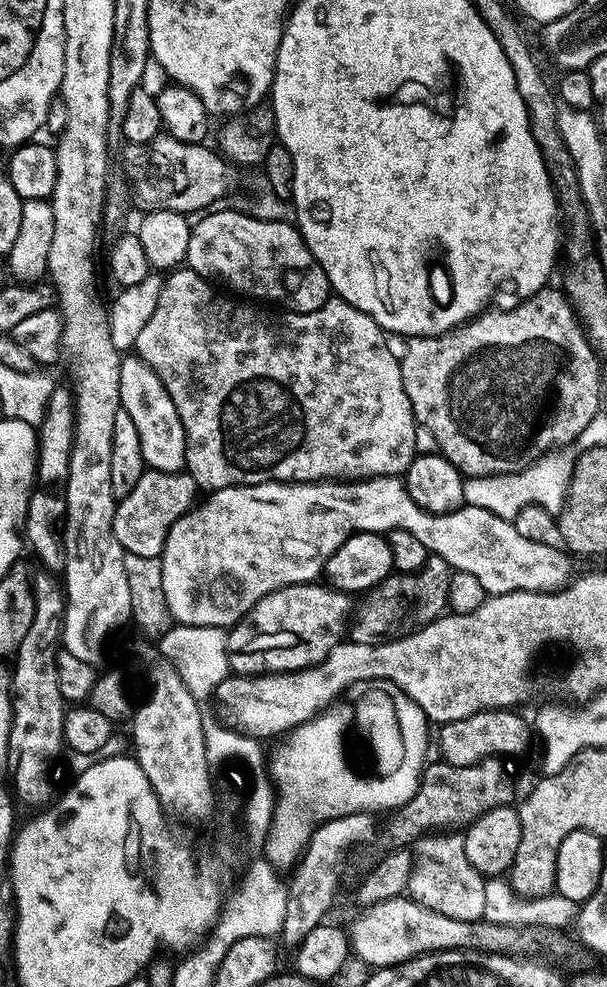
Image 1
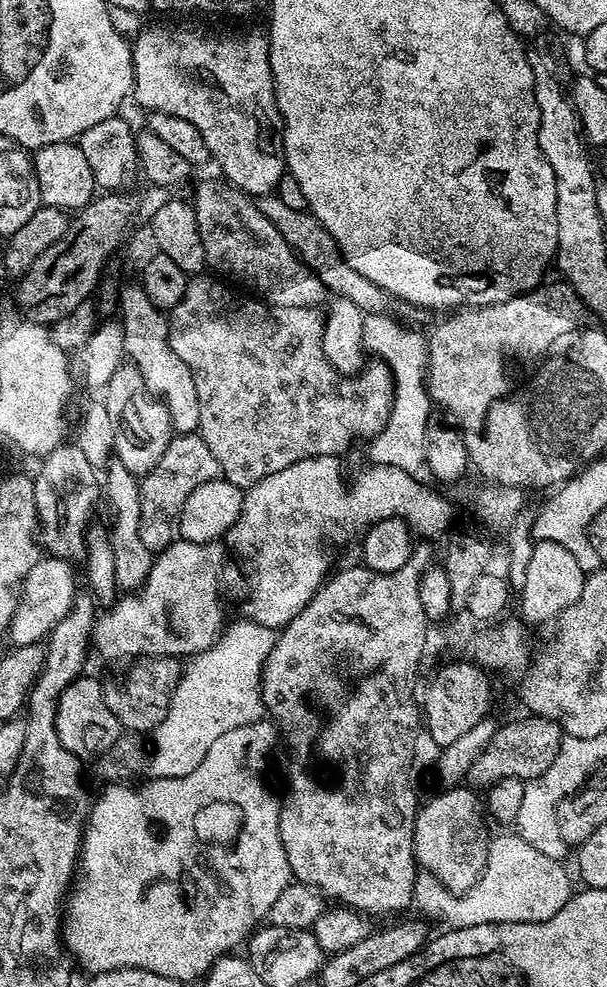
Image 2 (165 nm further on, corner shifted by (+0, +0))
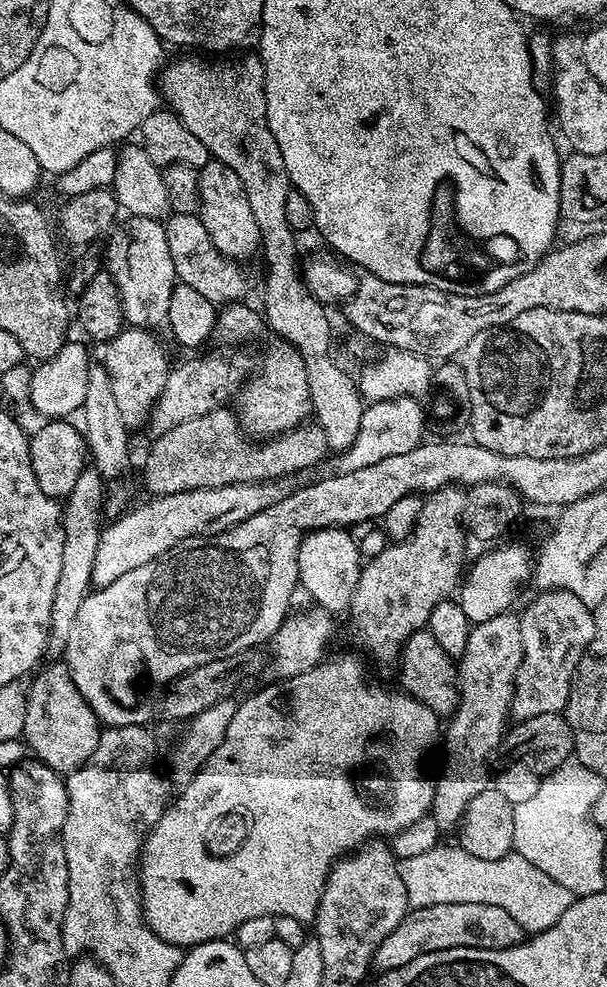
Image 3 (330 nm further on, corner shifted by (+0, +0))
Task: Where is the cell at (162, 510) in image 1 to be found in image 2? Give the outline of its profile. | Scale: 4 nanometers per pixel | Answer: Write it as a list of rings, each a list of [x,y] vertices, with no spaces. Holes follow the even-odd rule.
[[[196,432],[173,435],[166,446],[158,466],[140,480],[140,505],[138,506],[138,534],[153,554],[169,548],[178,539],[177,528],[183,502],[204,482],[221,479],[218,458],[210,454],[210,446]]]

